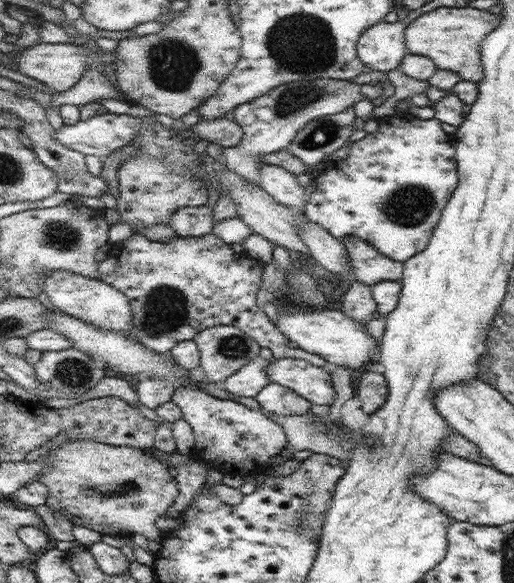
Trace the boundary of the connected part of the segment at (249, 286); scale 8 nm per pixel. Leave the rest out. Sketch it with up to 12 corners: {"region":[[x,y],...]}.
{"region":[[214,233],[108,249],[98,281],[130,299],[130,333],[168,355],[232,325],[274,359],[290,345],[256,307],[264,261]]}

